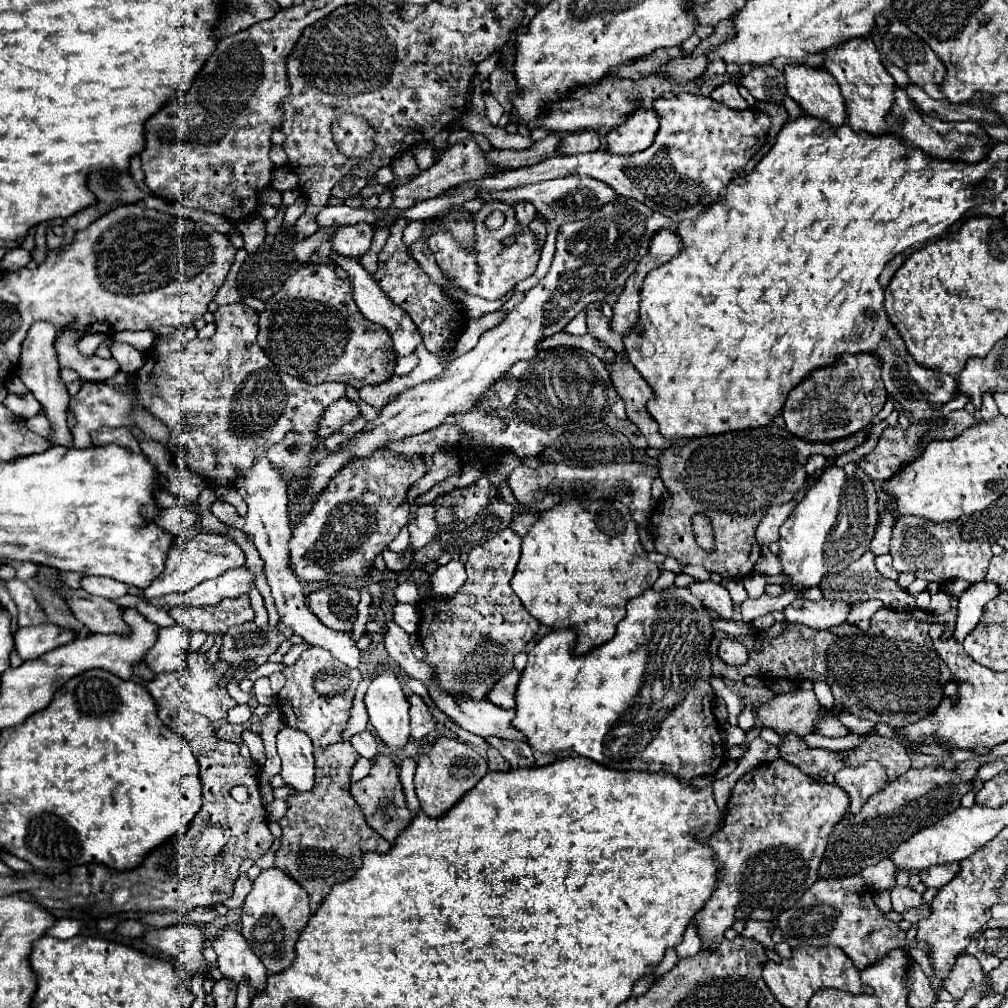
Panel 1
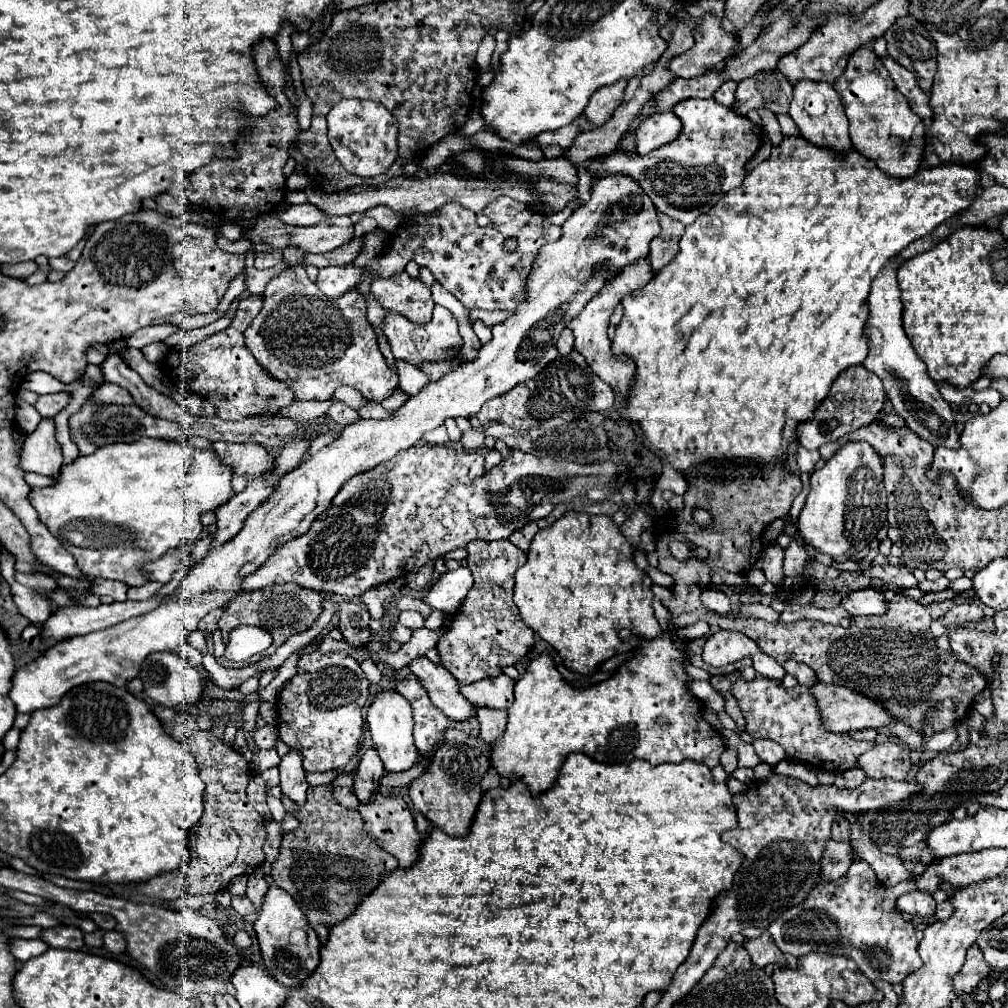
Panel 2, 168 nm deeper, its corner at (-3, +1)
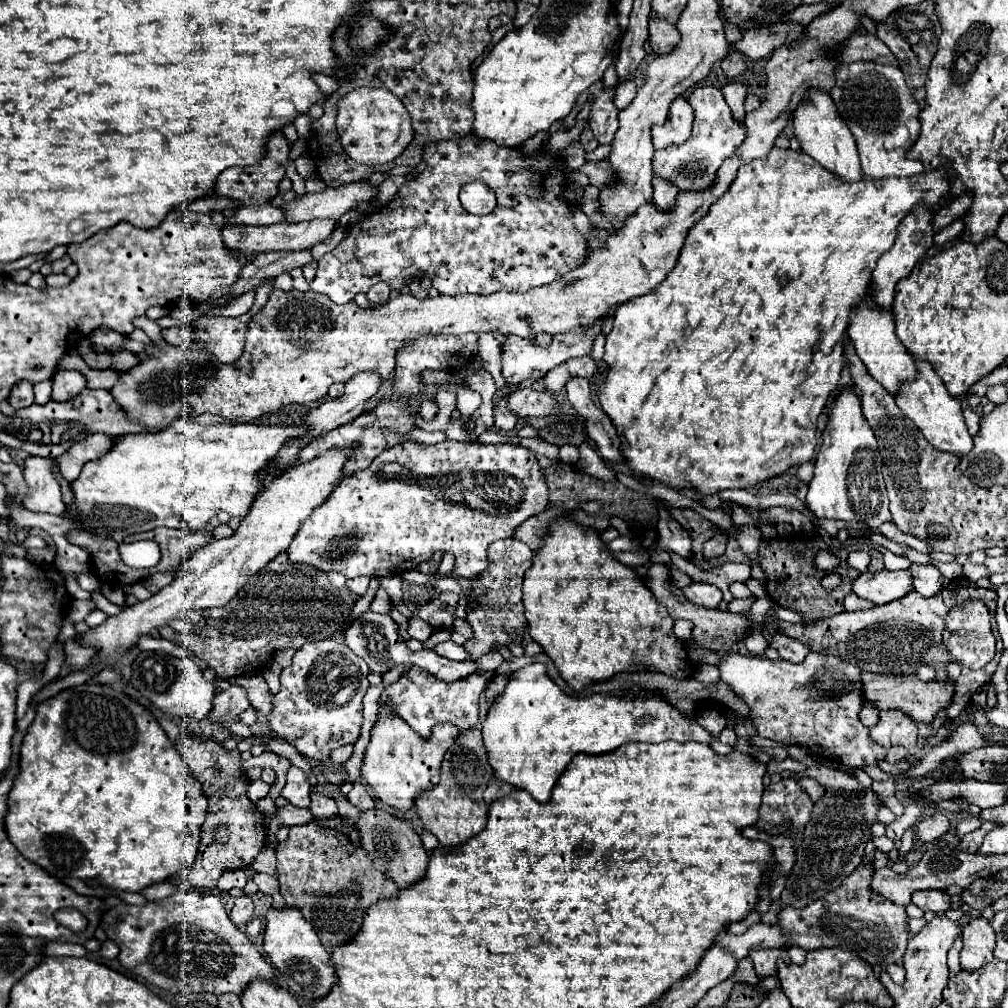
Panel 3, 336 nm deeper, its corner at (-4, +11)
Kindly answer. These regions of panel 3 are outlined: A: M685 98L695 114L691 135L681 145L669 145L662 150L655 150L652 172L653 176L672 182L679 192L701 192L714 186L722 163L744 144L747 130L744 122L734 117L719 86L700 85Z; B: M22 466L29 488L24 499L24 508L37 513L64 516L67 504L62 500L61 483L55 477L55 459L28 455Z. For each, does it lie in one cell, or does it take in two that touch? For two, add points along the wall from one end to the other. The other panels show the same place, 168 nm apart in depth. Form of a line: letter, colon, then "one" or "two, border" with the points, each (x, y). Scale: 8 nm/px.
A: one
B: one

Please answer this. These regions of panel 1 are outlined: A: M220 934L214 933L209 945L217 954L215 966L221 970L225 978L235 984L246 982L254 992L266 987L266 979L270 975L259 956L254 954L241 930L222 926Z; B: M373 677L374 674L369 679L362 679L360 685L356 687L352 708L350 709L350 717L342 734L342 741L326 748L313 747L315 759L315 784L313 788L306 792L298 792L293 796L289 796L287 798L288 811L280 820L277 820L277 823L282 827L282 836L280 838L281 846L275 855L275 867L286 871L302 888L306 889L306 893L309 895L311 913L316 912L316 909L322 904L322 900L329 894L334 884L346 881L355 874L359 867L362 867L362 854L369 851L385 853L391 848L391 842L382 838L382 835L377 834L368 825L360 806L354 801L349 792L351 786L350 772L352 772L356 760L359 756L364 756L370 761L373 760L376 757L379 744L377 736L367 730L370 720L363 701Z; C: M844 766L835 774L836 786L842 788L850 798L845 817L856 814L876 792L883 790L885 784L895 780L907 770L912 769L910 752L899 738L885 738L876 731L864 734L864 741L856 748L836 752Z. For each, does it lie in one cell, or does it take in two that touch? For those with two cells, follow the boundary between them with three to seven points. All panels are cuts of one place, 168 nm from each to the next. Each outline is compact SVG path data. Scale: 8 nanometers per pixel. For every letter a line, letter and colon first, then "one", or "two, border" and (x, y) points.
A: one
B: two, border (366, 730), (356, 732), (349, 738), (351, 745), (359, 755)
C: two, border (844, 766), (855, 767), (865, 760), (876, 760), (885, 770), (886, 777), (889, 780)

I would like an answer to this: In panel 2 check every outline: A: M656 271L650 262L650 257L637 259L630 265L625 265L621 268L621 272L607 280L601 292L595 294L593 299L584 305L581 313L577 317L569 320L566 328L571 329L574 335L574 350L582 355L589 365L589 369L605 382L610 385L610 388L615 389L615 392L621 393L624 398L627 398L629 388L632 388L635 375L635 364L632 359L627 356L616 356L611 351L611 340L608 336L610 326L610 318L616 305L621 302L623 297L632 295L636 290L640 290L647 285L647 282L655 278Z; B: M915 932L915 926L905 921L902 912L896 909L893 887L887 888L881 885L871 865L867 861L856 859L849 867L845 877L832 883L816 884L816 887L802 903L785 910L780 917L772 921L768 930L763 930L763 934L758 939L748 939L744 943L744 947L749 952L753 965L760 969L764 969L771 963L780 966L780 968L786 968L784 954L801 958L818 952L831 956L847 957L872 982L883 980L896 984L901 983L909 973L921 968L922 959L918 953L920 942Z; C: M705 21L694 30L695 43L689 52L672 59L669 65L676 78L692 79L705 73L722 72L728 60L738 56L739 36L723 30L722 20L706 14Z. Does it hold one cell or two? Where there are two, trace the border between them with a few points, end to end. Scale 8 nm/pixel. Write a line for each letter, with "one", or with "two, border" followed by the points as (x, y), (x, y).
A: one
B: two, border (768, 930), (769, 938), (784, 953)
C: one

